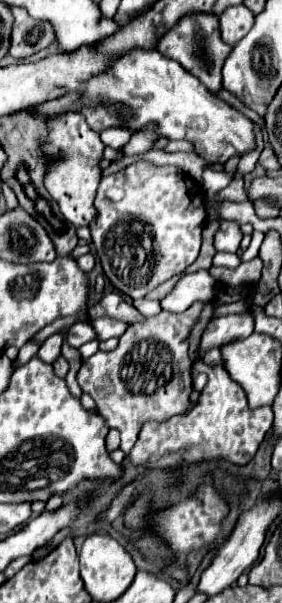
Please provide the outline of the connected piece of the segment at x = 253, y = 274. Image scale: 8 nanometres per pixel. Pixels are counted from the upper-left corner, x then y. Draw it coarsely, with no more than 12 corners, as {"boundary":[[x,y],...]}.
{"boundary":[[259,257],[237,269],[211,267],[217,283],[253,287],[261,281]]}

